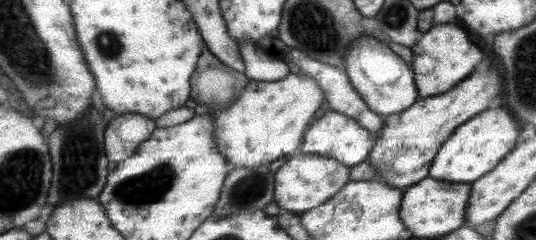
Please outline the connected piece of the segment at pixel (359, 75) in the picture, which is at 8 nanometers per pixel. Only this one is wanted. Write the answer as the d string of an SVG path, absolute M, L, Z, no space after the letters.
M370 33L352 41L352 46L347 51L344 69L350 76L355 89L363 97L364 102L376 114L388 117L402 113L411 108L419 98L410 66L395 54L391 46L371 36Z

